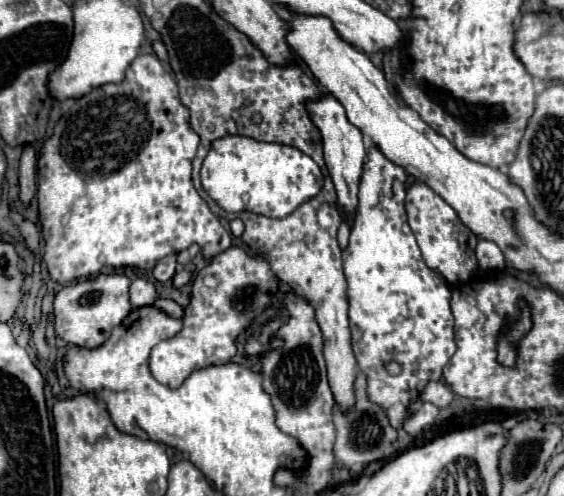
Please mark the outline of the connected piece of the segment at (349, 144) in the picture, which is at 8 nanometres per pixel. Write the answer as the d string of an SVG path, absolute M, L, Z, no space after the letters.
M326 94L316 102L308 102L308 112L312 116L312 122L318 126L322 138L324 138L324 160L330 172L330 178L334 182L336 194L338 194L338 208L344 220L352 220L356 214L356 206L358 206L358 186L360 186L360 176L362 176L362 166L364 166L364 156L366 156L366 148L362 142L362 132L352 126L346 118L346 112L342 108L342 104Z

